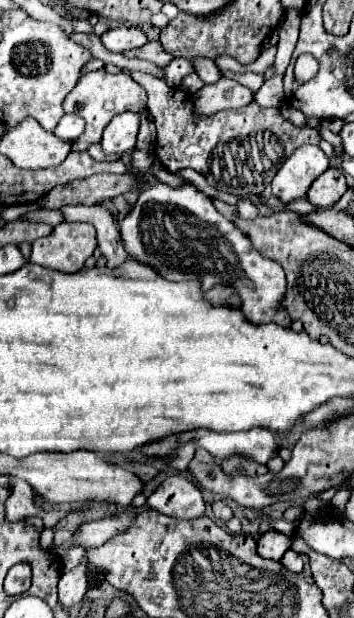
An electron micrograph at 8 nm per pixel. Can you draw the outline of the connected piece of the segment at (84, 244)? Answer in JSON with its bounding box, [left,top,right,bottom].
[30,222,96,272]

